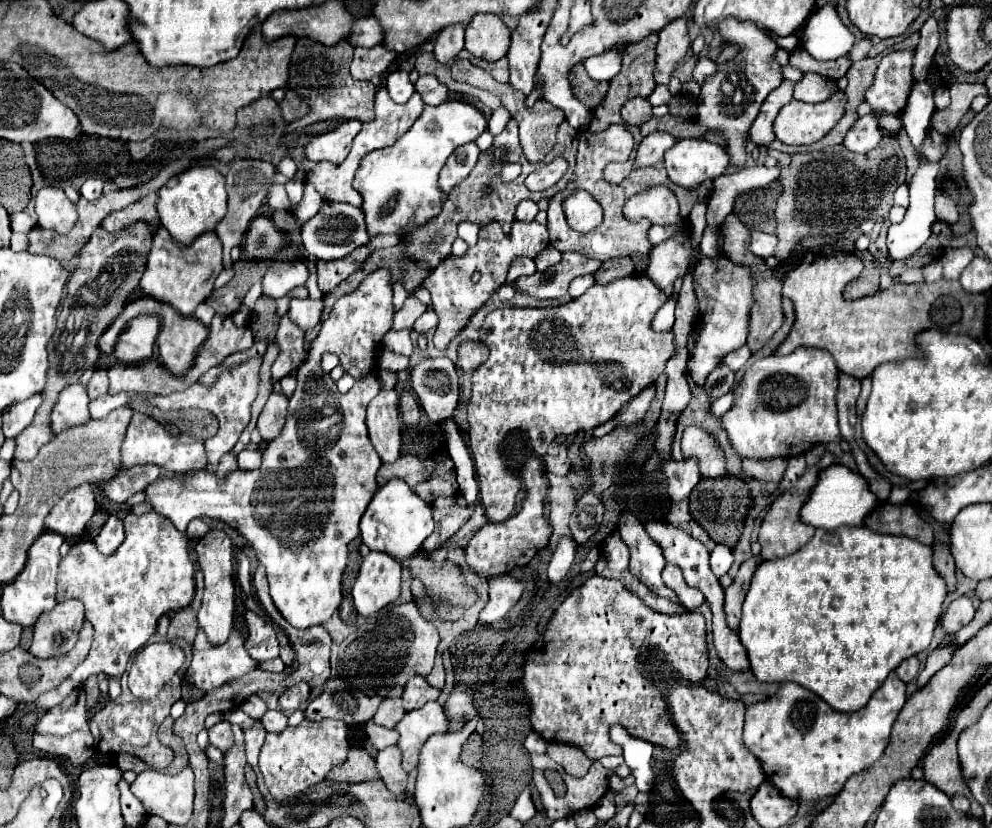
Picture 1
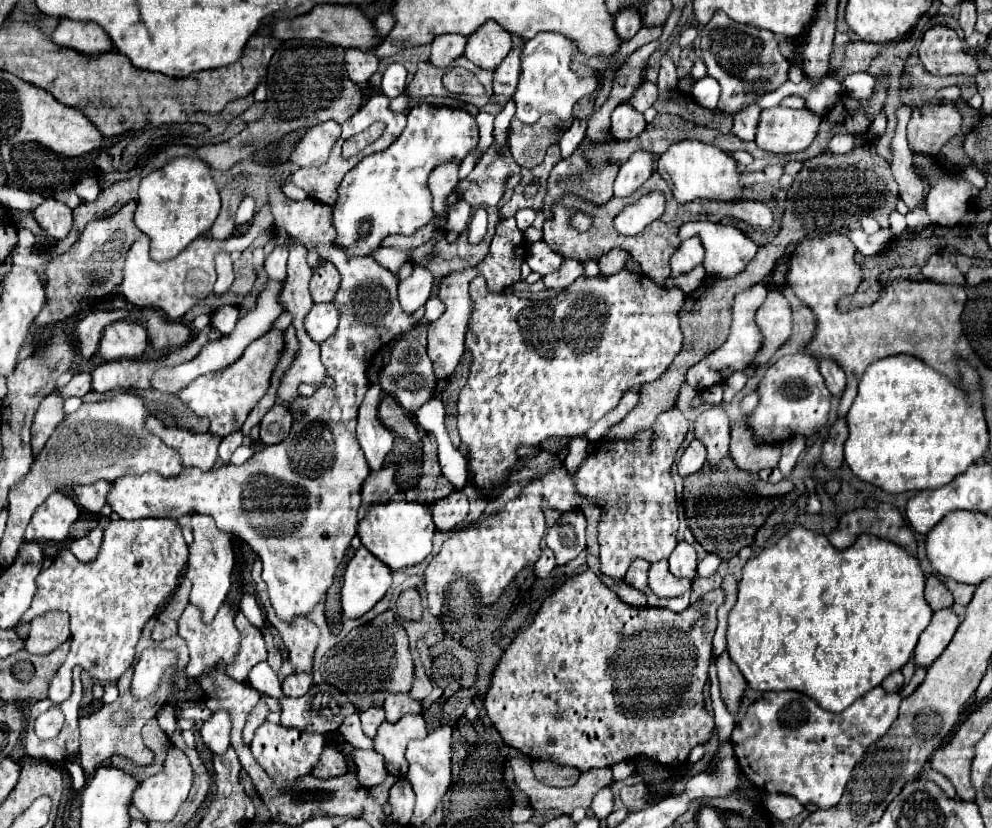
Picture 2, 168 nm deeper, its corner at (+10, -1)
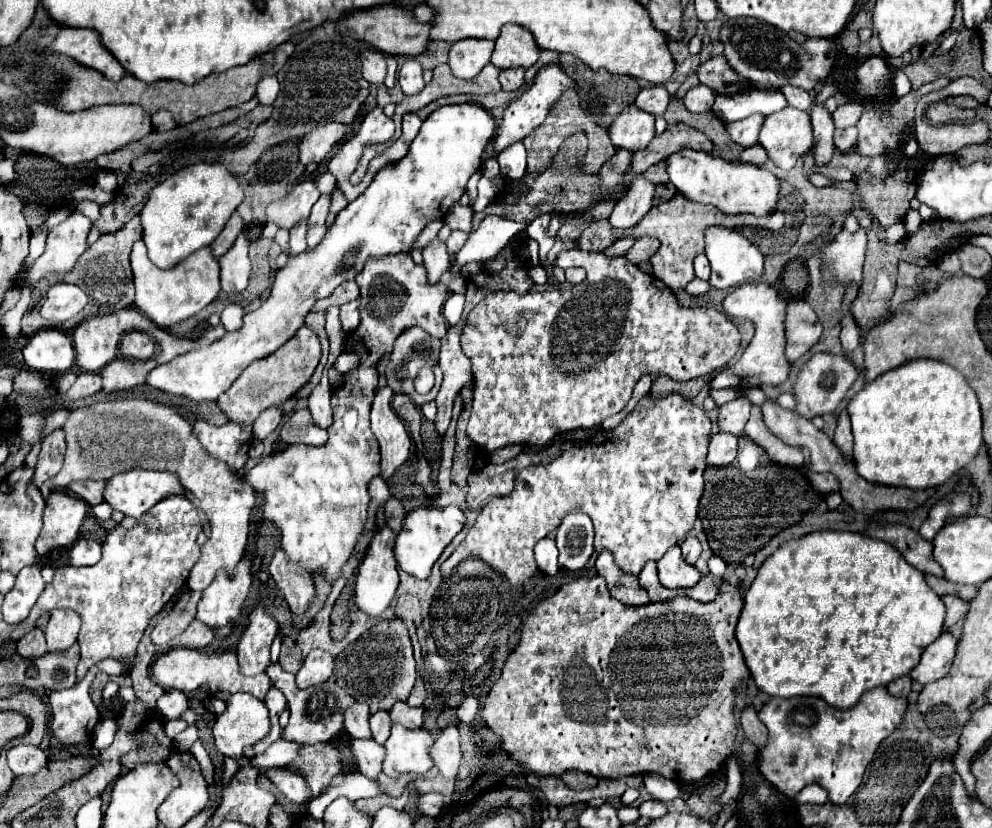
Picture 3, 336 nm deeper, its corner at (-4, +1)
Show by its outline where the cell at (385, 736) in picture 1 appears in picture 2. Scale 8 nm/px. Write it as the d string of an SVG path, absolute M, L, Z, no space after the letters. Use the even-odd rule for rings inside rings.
M351 714L349 718L345 718L345 722L339 726L339 732L353 748L373 748L373 740L367 738L361 730L359 714Z

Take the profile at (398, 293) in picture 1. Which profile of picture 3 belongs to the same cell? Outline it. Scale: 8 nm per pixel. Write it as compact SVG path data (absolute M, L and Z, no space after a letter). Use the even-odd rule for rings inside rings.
M437 220L437 222L431 222L431 224L427 224L427 228L419 234L419 238L415 240L415 244L413 244L413 248L417 248L417 250L423 250L435 236L437 236L437 232L439 232L439 228L443 226L443 222L441 220Z

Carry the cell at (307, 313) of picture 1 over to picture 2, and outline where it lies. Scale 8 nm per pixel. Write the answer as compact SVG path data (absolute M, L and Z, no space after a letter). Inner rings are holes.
M315 304L305 318L305 328L315 342L329 338L339 324L339 310L333 304Z

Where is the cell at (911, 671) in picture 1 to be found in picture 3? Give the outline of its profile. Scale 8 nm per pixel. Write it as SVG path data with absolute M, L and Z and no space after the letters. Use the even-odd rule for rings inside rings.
M903 676L903 678L895 680L895 682L891 682L891 684L887 686L887 690L889 690L893 696L907 698L907 696L909 696L909 692L911 692L911 684L913 684L913 680L911 680L909 676Z

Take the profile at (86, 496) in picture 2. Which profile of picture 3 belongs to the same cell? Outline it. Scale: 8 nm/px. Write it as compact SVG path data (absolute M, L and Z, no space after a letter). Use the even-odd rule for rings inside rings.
M81 480L69 484L69 492L73 496L83 498L89 506L97 506L103 502L103 490L105 490L105 482L101 480Z

